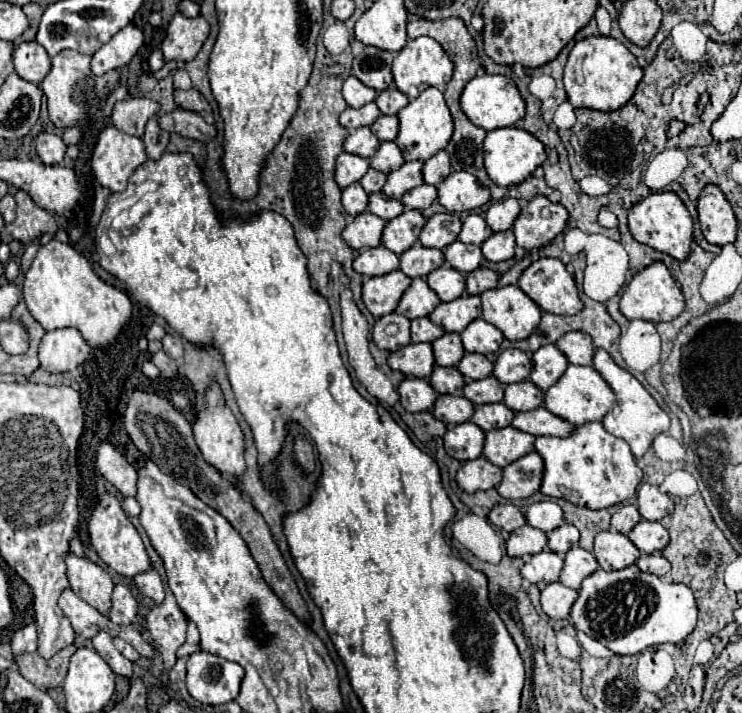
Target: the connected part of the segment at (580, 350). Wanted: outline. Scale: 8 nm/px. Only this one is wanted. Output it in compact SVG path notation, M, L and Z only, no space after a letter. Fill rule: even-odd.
M568 332L558 338L556 348L568 358L570 364L580 364L580 366L590 366L592 364L592 338L586 332Z

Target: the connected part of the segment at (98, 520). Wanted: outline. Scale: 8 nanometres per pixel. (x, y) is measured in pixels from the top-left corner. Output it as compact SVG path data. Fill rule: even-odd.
M104 492L102 496L98 496L98 500L94 504L94 510L90 512L88 534L90 534L90 542L92 542L94 550L98 552L98 556L106 562L106 566L116 570L118 574L124 574L124 576L132 578L134 574L152 568L138 530L128 520L128 516L124 514L124 510L122 510L122 506L120 506L120 502L114 494Z

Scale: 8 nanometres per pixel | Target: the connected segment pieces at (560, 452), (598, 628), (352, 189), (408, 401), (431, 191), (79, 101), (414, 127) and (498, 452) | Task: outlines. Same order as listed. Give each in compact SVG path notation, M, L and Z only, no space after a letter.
M600 422L576 426L568 436L538 436L534 450L544 460L540 492L550 498L564 498L576 506L602 510L620 504L636 494L642 480L642 470L630 452L630 446L604 430Z
M638 566L610 572L598 568L582 580L570 620L576 630L602 642L614 654L638 654L654 644L684 640L696 626L696 600L686 584L662 582L660 576L642 572Z
M354 182L354 184L350 184L348 188L342 190L342 206L344 206L346 214L350 214L350 216L358 216L358 214L366 212L368 194L360 186L360 182Z
M406 378L400 388L400 404L404 406L404 410L408 412L424 412L430 410L436 402L436 390L430 386L428 380L422 378Z
M428 184L416 186L416 188L408 190L408 192L400 198L400 202L404 204L404 208L408 208L408 210L424 210L424 208L428 208L434 200L436 200L436 188L434 188L434 186L428 186Z
M62 50L52 58L52 70L42 80L42 90L48 98L48 112L50 120L56 128L68 128L74 126L80 118L84 118L96 104L106 98L118 82L120 74L118 70L112 70L104 76L94 76L90 70L90 56L84 56L76 50Z
M426 88L418 98L410 100L408 106L404 106L404 110L400 110L398 120L400 120L400 130L398 130L398 138L394 142L398 144L402 158L406 162L410 162L410 160L426 162L430 156L444 150L446 144L450 142L452 116L444 102L444 94L436 88Z
M512 426L490 430L484 440L482 456L490 460L494 466L504 468L514 460L518 460L520 456L532 452L532 442L534 442L532 434L526 434Z

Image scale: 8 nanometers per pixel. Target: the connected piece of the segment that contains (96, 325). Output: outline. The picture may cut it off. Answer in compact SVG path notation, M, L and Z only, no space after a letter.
M50 240L38 250L30 270L26 272L22 292L32 318L40 322L44 330L66 326L78 328L90 346L106 346L112 342L132 316L130 298L118 288L102 282L80 252L58 240Z

